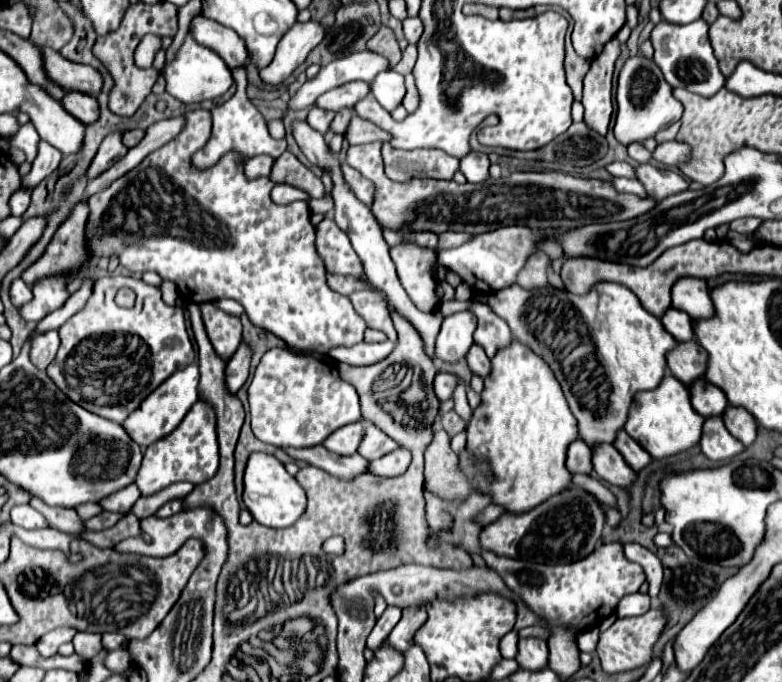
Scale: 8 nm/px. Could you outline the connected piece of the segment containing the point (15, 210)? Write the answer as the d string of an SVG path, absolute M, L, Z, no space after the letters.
M19 189L13 193L9 205L11 205L11 215L23 215L31 203L31 189Z

